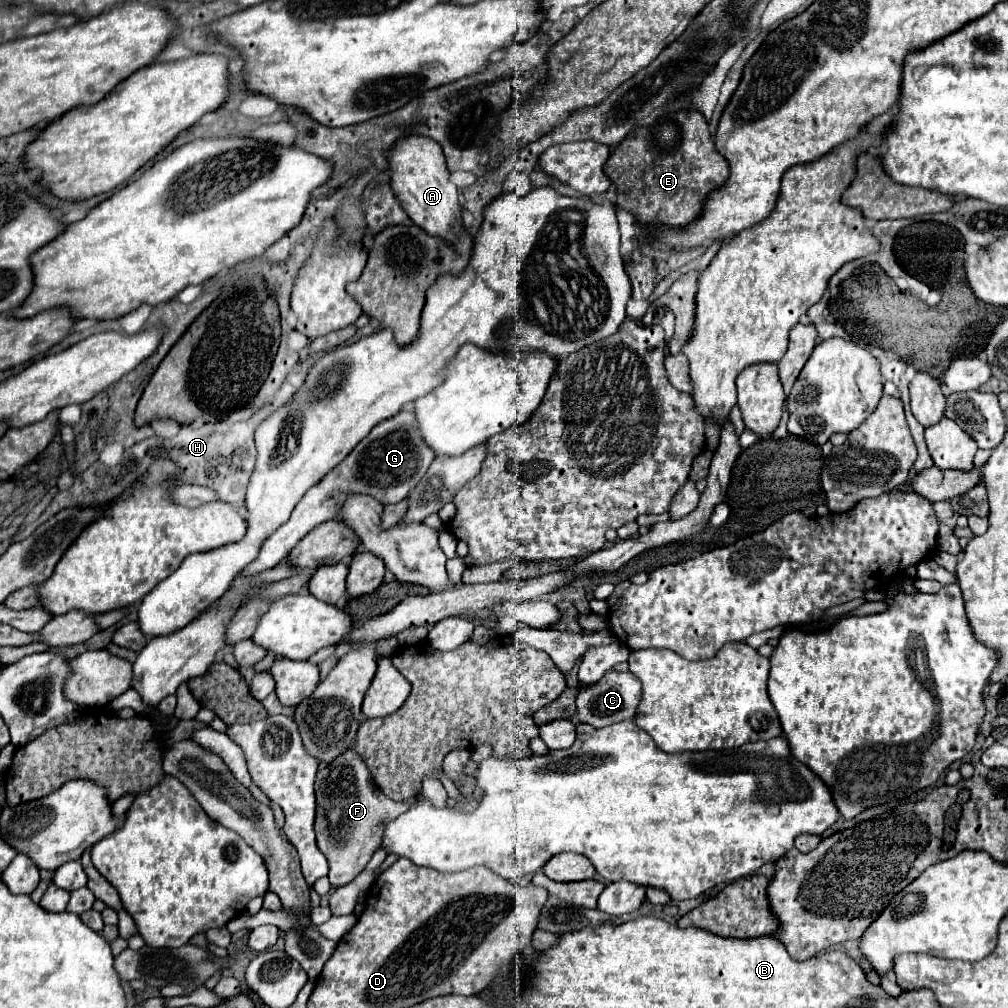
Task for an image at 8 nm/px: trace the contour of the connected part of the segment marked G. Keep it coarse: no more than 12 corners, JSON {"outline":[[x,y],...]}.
{"outline":[[413,410],[381,422],[315,484],[241,576],[339,516],[345,492],[403,500],[433,450]]}

